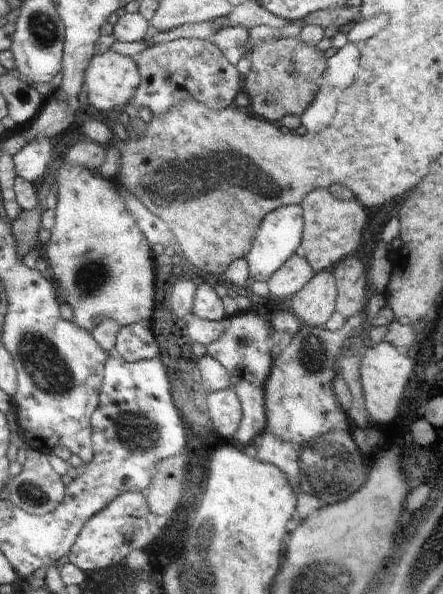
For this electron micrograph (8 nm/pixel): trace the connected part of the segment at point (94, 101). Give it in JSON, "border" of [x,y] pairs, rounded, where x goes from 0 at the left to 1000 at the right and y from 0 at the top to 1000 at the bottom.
{"border":[[[248,82],[228,93],[214,91],[210,101],[203,103],[203,114],[194,118],[192,131],[199,172],[230,189],[273,185],[291,172],[298,173],[321,138],[318,120],[300,96],[260,82]]]}

